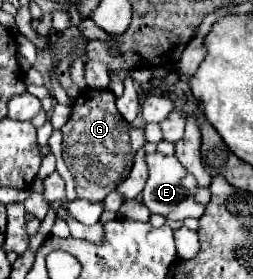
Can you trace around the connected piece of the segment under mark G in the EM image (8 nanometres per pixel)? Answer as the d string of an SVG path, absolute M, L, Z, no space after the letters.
M82 89L72 105L72 115L62 127L64 147L62 157L76 179L76 191L80 199L104 201L104 197L122 183L134 163L134 155L146 145L142 129L128 125L116 109L116 97L110 89Z

